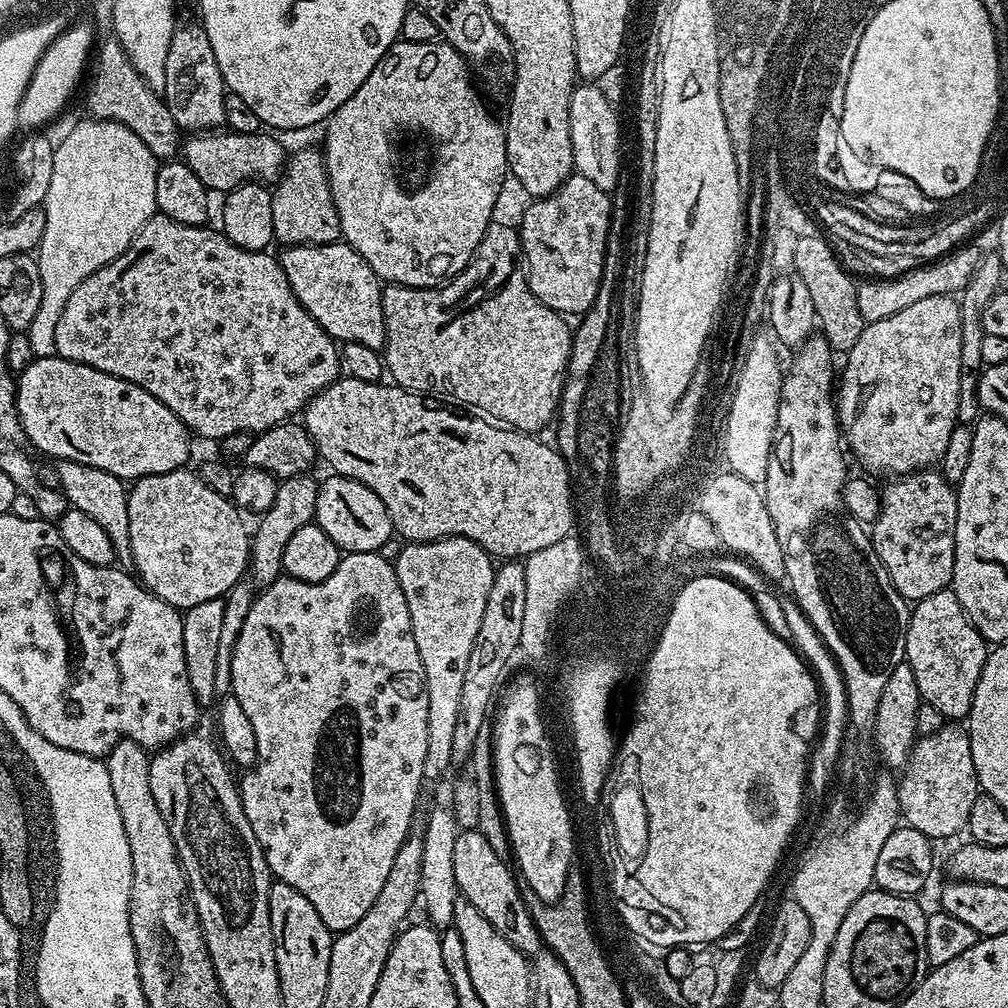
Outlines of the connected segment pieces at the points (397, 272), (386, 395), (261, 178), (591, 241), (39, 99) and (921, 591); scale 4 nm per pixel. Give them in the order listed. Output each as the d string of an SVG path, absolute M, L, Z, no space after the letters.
M400 38L389 46L388 52L380 59L378 66L370 70L370 78L366 78L366 82L362 82L362 86L358 86L358 90L354 90L354 94L350 94L350 98L346 98L346 102L342 102L342 106L338 106L338 110L326 121L322 151L330 190L334 194L334 206L338 210L343 243L350 245L358 254L362 254L370 270L374 270L374 274L380 277L385 285L439 288L441 284L447 284L472 261L488 225L493 223L492 211L495 210L496 199L504 188L504 176L506 180L509 175L506 138L501 121L499 124L498 121L492 120L487 106L472 89L468 76L470 77L470 72L466 67L466 61L458 54L458 50L454 50L454 46L443 42L410 42Z
M349 375L335 380L328 388L323 388L305 406L302 423L316 444L319 459L325 460L332 467L329 469L335 475L362 482L367 488L374 490L374 494L378 494L378 498L382 498L382 506L386 506L386 510L390 514L395 535L397 537L405 536L403 538L405 541L425 544L431 540L445 540L448 536L465 536L478 546L485 548L488 555L493 558L499 558L499 556L504 556L500 558L527 558L530 554L534 554L534 550L542 550L554 542L562 542L562 538L566 538L573 531L574 489L570 483L568 465L551 443L548 445L540 441L539 435L503 427L479 414L469 414L467 411L445 406L438 400L419 396L416 392L397 388L391 382L362 382Z
M205 130L189 135L183 141L182 160L190 166L190 170L194 170L194 174L198 174L205 188L213 193L227 194L243 184L272 182L281 175L286 151L272 136L275 135L264 130L254 133Z
M573 174L567 182L551 196L541 196L531 201L518 223L522 260L526 265L526 275L530 290L546 306L556 312L583 314L593 304L598 294L601 274L604 272L605 246L608 240L609 222L612 218L612 198L601 187L594 186L590 178Z
M90 21L74 22L68 25L63 32L58 34L58 38L54 38L54 42L50 42L50 46L43 49L39 53L40 61L34 70L34 74L30 78L30 82L26 86L26 90L22 94L22 102L18 102L18 114L16 115L16 127L23 130L23 128L36 128L32 130L40 130L43 124L48 124L64 107L68 104L68 99L72 96L72 91L80 84L80 79L84 76L84 63L89 63L90 57L94 52L94 45L96 40L97 25Z
M921 470L892 478L880 493L880 517L871 525L872 545L902 598L915 602L945 591L954 574L956 488L940 470Z

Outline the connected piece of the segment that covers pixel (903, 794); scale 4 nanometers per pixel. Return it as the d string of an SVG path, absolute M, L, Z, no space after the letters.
M948 722L942 730L938 730L938 734L919 737L912 746L912 752L908 755L908 762L902 769L902 775L904 777L899 777L896 793L900 803L899 815L905 825L921 831L932 842L944 840L947 836L956 836L967 829L970 806L974 806L974 798L981 795L981 790L976 780L974 758L970 754L970 738L963 727Z

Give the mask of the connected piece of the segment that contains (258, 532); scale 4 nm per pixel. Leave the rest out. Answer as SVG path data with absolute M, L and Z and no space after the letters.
M312 474L286 478L277 483L273 504L257 519L260 521L257 522L256 528L254 524L254 531L250 536L248 566L250 577L257 586L273 584L282 575L282 554L286 554L290 537L296 531L302 530L302 526L313 523L316 519L319 489L317 477L312 477Z

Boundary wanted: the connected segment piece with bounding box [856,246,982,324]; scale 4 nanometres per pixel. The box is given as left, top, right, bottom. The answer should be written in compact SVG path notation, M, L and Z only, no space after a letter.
M968 247L953 248L950 252L940 254L936 260L892 279L865 279L857 283L858 314L862 314L865 324L873 324L882 322L882 318L890 318L890 314L898 314L898 310L906 310L906 306L919 302L921 298L956 296L963 292L982 255L981 249Z

